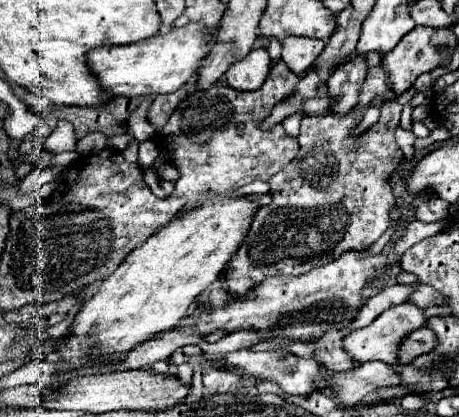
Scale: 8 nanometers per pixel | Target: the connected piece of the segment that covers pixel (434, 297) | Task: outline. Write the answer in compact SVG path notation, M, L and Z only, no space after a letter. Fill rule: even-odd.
M422 286L418 288L412 296L410 296L410 302L414 302L416 306L420 308L426 308L426 306L434 306L434 304L442 304L442 295L439 292L436 292L434 288L430 286Z

